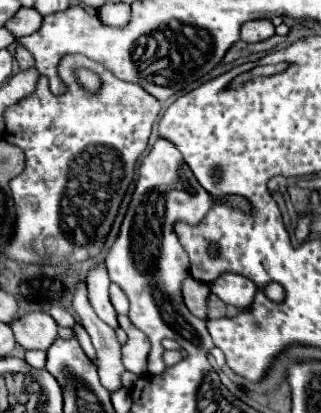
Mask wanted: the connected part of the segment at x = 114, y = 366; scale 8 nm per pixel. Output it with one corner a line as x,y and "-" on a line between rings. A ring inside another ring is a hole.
80,283
80,287
76,287
74,299
72,299
72,309
78,315
78,319
82,321
88,335
92,337
92,345
96,349
96,365
98,365
100,383
110,393
122,389
120,377
122,377
122,373
126,369
122,365
120,343
116,339
114,329
108,327
104,321
100,321
98,315
94,313
94,309
92,309
92,305
88,301
86,283

